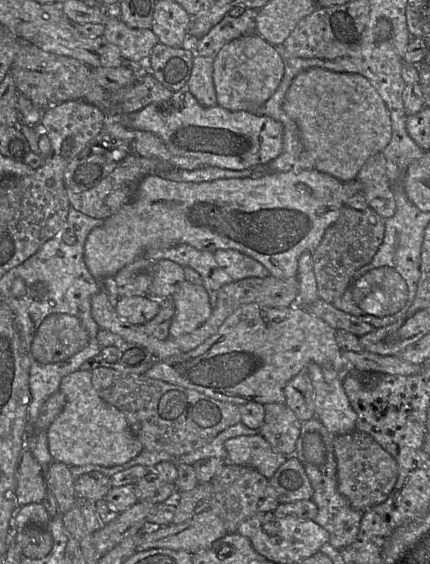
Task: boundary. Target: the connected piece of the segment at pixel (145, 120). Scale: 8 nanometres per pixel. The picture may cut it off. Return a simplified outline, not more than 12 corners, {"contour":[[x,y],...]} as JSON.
{"contour":[[187,90],[127,116],[176,156],[244,170],[282,152],[268,116],[203,107]]}

